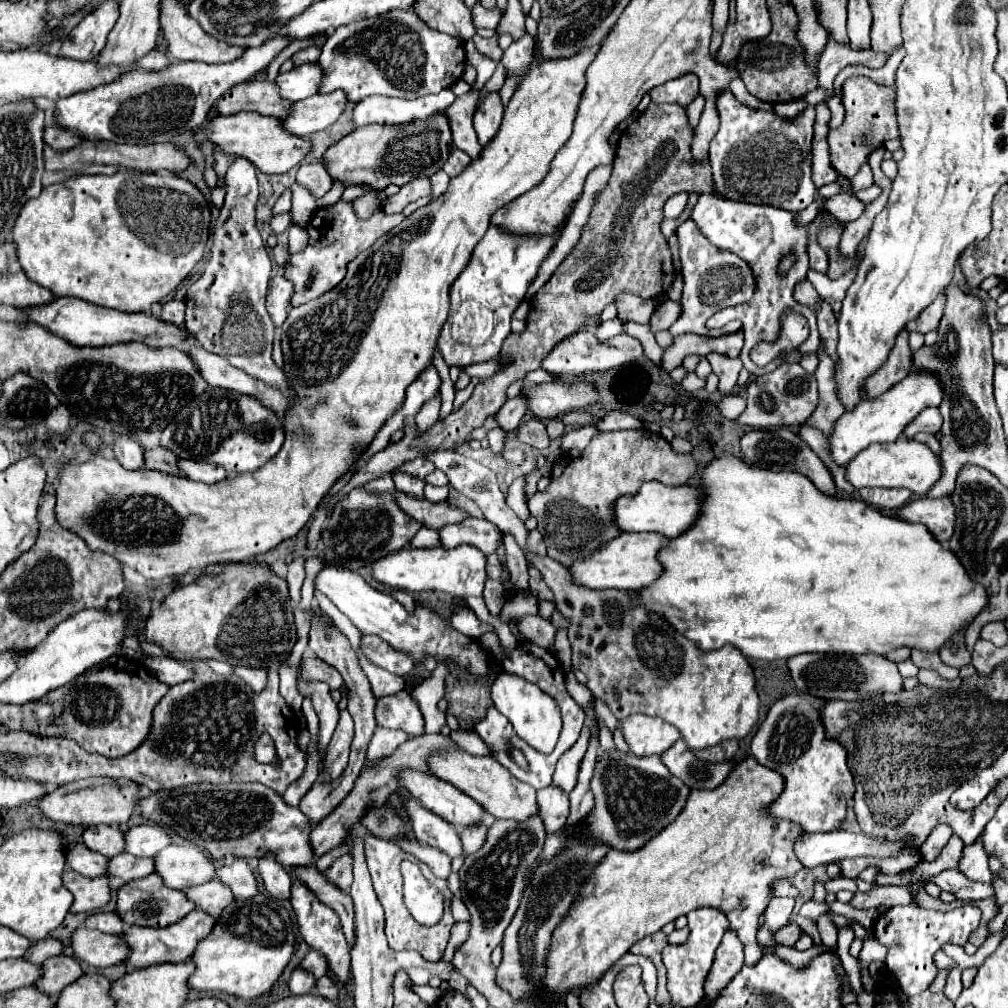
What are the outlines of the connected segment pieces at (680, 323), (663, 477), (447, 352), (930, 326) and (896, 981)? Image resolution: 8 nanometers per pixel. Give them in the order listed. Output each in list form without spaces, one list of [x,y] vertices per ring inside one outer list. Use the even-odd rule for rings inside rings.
[[[686,220],[678,230],[676,230],[678,242],[680,242],[680,262],[682,262],[682,280],[684,280],[684,290],[682,290],[682,314],[680,318],[670,326],[672,336],[680,336],[686,332],[708,336],[712,330],[706,328],[706,320],[718,312],[724,306],[748,302],[754,294],[754,274],[748,268],[748,264],[734,256],[734,254],[724,254],[722,250],[714,248],[704,234],[700,234],[700,228],[696,222]]]
[[[646,428],[598,434],[580,454],[562,456],[552,468],[548,490],[530,498],[530,512],[538,522],[540,534],[546,538],[548,556],[562,566],[572,566],[580,558],[588,558],[592,550],[608,544],[610,538],[622,534],[612,522],[612,502],[622,494],[634,494],[644,482],[656,478],[668,486],[686,484],[696,476],[698,462],[692,454],[678,454],[656,432]]]
[[[494,224],[488,228],[484,238],[476,244],[476,248],[472,252],[472,260],[468,262],[466,270],[456,278],[456,282],[450,288],[452,314],[448,316],[448,320],[446,320],[446,324],[442,326],[442,332],[440,332],[440,350],[442,350],[442,356],[444,356],[448,366],[452,366],[452,364],[468,366],[468,364],[474,364],[474,362],[486,362],[486,360],[500,354],[504,338],[510,334],[512,312],[524,300],[526,290],[532,284],[532,280],[536,278],[540,264],[552,252],[560,234],[562,234],[562,226],[558,226],[556,232],[552,232],[552,234],[510,234],[508,230],[502,230],[500,226],[494,226]],[[482,280],[484,280],[484,284],[482,284]],[[466,300],[476,300],[476,302],[484,304],[494,314],[492,336],[480,346],[460,344],[450,334],[452,316],[458,312],[460,304],[466,302]]]
[[[940,294],[914,322],[908,322],[906,330],[920,332],[920,334],[928,334],[928,332],[936,330],[940,318],[942,318],[942,308],[944,308],[944,294]]]
[[[908,904],[908,906],[894,906],[877,919],[873,926],[873,936],[879,943],[889,948],[884,962],[886,986],[882,986],[878,992],[880,996],[892,996],[900,992],[906,998],[912,998],[922,990],[926,990],[928,984],[932,984],[934,974],[938,972],[934,968],[932,956],[946,942],[964,946],[968,936],[976,930],[980,922],[980,910],[970,904],[964,904],[950,912],[936,912]]]

